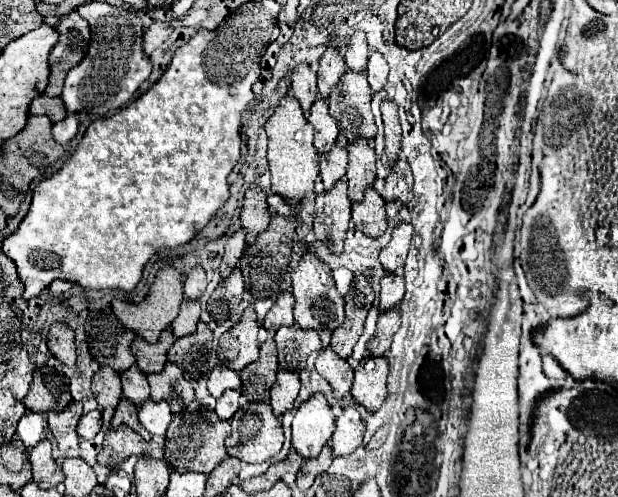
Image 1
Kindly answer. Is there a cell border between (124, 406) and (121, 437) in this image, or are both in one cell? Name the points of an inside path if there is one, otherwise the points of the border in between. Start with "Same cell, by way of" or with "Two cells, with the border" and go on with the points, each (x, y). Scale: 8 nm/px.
Two cells, with the border (111, 428), (116, 429), (124, 425), (128, 428), (131, 428), (134, 432), (137, 432), (144, 440), (151, 440)

